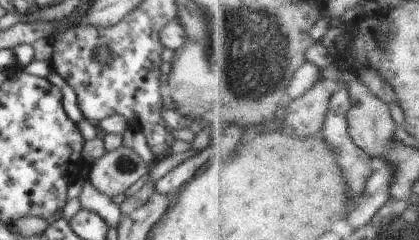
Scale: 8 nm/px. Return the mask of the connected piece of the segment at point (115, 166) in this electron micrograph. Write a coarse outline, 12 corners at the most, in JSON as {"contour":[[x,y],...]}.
{"contour":[[130,145],[93,162],[89,180],[99,192],[123,194],[149,166]]}

